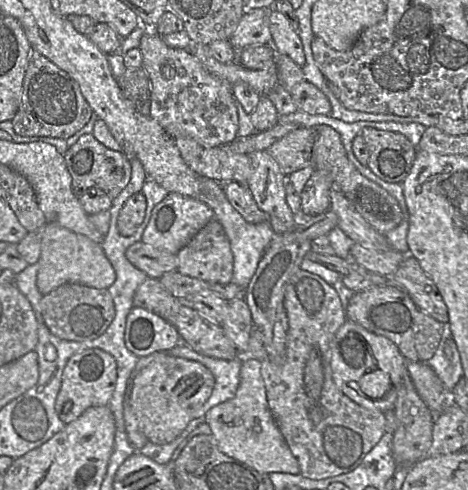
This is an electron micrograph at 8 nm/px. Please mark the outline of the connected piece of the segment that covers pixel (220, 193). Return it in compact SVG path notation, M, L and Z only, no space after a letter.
M203 177L200 179L200 188L203 192L202 200L214 211L214 219L222 224L230 241L234 257L232 282L246 289L276 234L268 221L255 224L247 222L227 199L223 184Z

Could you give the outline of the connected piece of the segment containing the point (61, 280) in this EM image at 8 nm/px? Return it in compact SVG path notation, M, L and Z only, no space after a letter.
M47 222L43 226L41 254L37 264L39 266L37 288L43 295L63 284L81 284L96 289L108 289L116 279L116 271L100 243L52 222Z

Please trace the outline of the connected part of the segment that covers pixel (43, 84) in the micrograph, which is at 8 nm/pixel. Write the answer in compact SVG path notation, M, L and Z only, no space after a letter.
M32 50L25 71L21 104L11 120L15 133L66 140L81 130L93 115L77 82L37 50Z

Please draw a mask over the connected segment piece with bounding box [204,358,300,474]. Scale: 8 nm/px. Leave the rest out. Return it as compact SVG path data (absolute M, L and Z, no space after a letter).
M249 358L243 361L240 383L235 396L210 409L204 417L204 422L209 425L219 450L227 456L263 474L300 474L299 463L289 449L269 409L259 360Z

